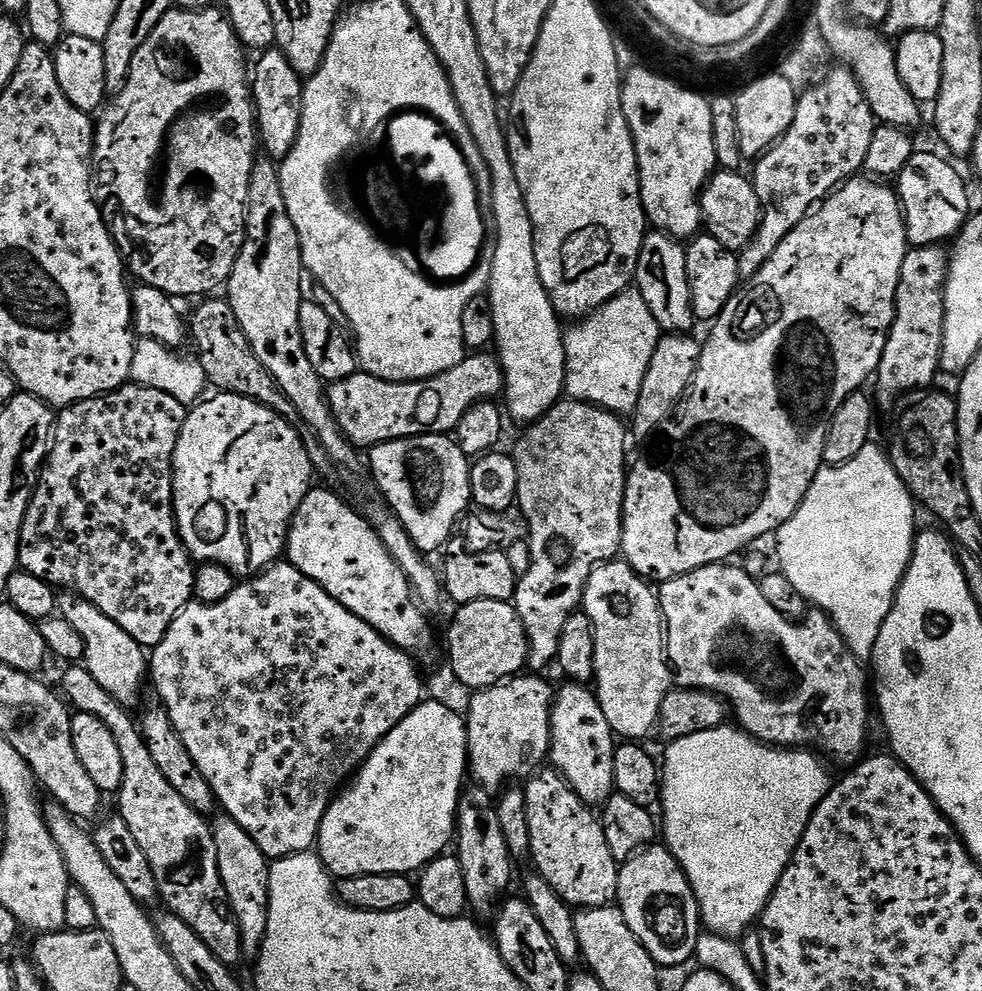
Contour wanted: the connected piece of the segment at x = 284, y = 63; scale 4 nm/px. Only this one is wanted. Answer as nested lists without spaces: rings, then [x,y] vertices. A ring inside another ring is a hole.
[[[273,46],[268,49],[267,52],[261,52],[259,55],[255,57],[256,59],[256,68],[254,64],[254,71],[250,76],[250,83],[252,85],[252,99],[256,106],[256,126],[258,129],[258,144],[261,149],[264,148],[266,151],[267,159],[274,160],[277,162],[283,162],[284,159],[290,154],[290,150],[294,150],[294,142],[298,142],[298,134],[300,133],[300,127],[302,126],[302,102],[304,101],[304,85],[305,81],[301,78],[301,76],[296,73],[294,70],[294,66],[290,64],[290,58],[286,58],[286,54],[281,52],[279,48]]]

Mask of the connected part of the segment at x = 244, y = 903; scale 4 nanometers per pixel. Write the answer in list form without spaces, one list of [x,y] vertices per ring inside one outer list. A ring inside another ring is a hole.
[[[226,814],[217,815],[210,827],[218,858],[218,874],[226,890],[232,917],[240,931],[242,956],[245,961],[252,962],[260,955],[260,947],[266,938],[270,906],[270,857],[258,850],[258,842],[254,842],[254,838],[250,838],[250,834],[246,834],[246,830],[242,830],[242,826],[234,822],[234,818]]]

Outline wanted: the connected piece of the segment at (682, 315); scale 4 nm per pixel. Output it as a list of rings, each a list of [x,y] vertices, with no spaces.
[[[649,231],[638,258],[634,288],[642,294],[650,314],[658,326],[668,334],[688,334],[693,331],[692,299],[690,282],[686,278],[686,248],[681,241],[666,235],[665,232]]]

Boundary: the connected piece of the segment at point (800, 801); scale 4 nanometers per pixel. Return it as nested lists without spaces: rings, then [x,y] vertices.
[[[721,726],[714,730],[690,734],[681,740],[673,740],[667,745],[668,753],[665,754],[664,760],[662,756],[662,809],[664,808],[662,840],[682,866],[682,870],[694,890],[696,901],[700,907],[700,919],[703,927],[709,932],[717,932],[720,936],[740,938],[740,935],[747,930],[748,924],[755,925],[764,915],[764,908],[770,902],[782,874],[792,863],[792,854],[800,845],[800,840],[804,837],[804,831],[814,814],[814,810],[822,802],[822,798],[826,798],[826,794],[832,789],[834,776],[831,776],[824,769],[823,762],[825,763],[825,761],[815,751],[765,744],[755,740],[739,727],[728,727]]]

